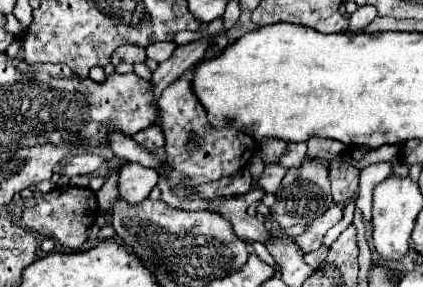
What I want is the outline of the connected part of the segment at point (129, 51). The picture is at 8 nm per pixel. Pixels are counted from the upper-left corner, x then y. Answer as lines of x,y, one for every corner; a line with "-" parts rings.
122,45
120,49
116,49
116,53
112,55
112,65
120,65
120,63
144,63
146,61
146,51
144,47
136,47
136,45

